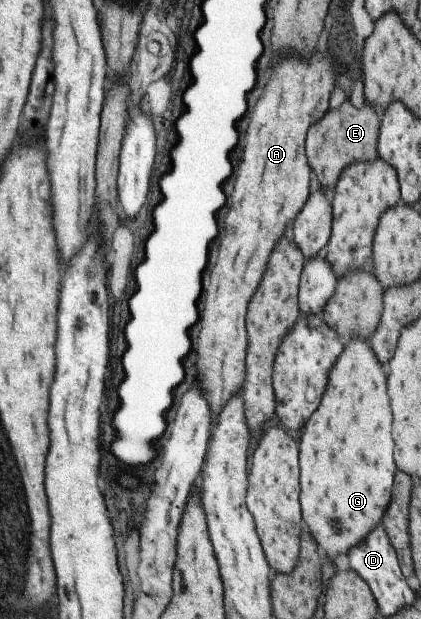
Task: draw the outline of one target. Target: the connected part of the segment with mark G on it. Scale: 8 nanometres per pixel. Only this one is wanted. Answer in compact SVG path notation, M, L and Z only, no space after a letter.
M351 339L330 368L328 385L322 403L306 421L298 441L300 451L300 513L301 521L310 537L322 547L323 560L333 563L338 553L347 553L357 546L378 525L390 501L392 475L392 439L390 439L390 405L386 395L386 377L376 363L372 351L364 341Z

